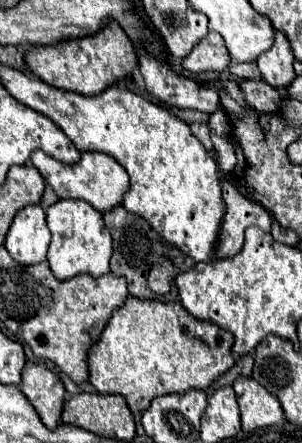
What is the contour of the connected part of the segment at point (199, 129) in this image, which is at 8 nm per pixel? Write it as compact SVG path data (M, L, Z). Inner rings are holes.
M190 124L192 128L192 134L204 144L206 150L212 150L212 140L210 140L210 132L208 132L208 126L206 124Z

